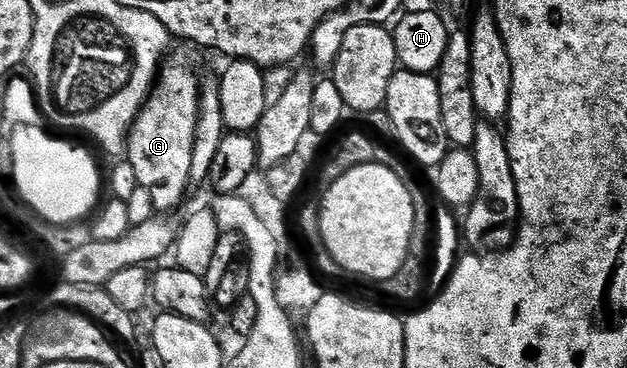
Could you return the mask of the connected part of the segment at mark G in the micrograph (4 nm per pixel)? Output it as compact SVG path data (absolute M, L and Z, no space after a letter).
M189 66L165 68L160 71L159 81L152 87L147 105L142 107L127 138L127 158L135 168L137 185L151 192L153 208L157 212L171 212L167 210L175 209L189 186L189 177L193 174L193 157L197 154L197 121L201 118L201 82L196 72Z

